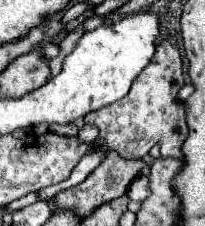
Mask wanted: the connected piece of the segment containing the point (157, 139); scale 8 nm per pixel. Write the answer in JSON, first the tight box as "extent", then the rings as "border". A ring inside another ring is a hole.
{"extent":[39,37,187,201],"border":[[[173,37],[163,39],[155,55],[151,59],[151,65],[147,65],[137,79],[133,81],[129,93],[119,99],[117,103],[111,103],[103,107],[97,113],[85,115],[85,123],[95,125],[99,129],[99,141],[95,143],[95,149],[89,151],[87,155],[81,157],[77,167],[73,169],[71,177],[65,179],[63,183],[45,187],[39,191],[41,199],[47,201],[49,197],[55,197],[59,191],[69,189],[79,185],[81,181],[87,179],[87,175],[107,157],[107,153],[117,151],[123,159],[135,159],[135,157],[145,157],[149,149],[159,143],[161,145],[161,157],[175,157],[183,159],[183,141],[187,139],[187,105],[179,101],[177,93],[185,85],[183,79],[183,63],[181,63],[181,53],[177,47],[177,41]]]}

